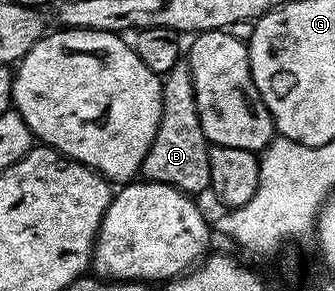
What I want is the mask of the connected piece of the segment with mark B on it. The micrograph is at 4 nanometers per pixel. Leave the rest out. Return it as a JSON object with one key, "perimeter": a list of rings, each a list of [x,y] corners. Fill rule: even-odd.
{"perimeter":[[[187,64],[174,66],[162,77],[162,119],[154,143],[140,164],[143,180],[169,185],[179,193],[197,195],[207,194],[211,183],[210,159],[208,151],[210,142],[202,131],[200,116],[196,110],[196,92],[192,86],[192,73]]]}

